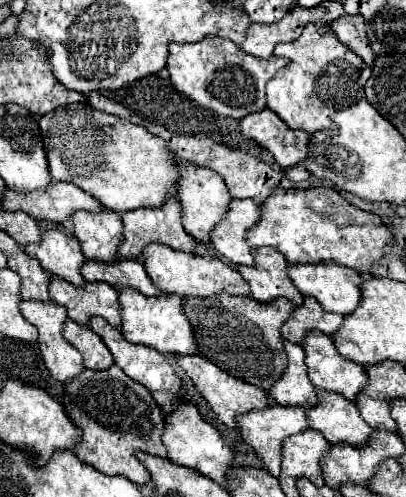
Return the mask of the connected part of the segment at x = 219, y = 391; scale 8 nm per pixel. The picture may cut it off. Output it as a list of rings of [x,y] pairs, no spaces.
[[[175,355],[177,365],[181,365],[181,369],[187,373],[187,377],[193,381],[193,385],[197,387],[197,391],[201,393],[201,397],[205,399],[205,403],[213,409],[213,413],[217,415],[217,419],[221,423],[225,423],[227,427],[235,427],[235,417],[241,413],[247,413],[251,409],[263,409],[269,405],[267,401],[267,393],[255,385],[243,383],[235,377],[231,377],[229,373],[221,371],[217,365],[213,365],[211,361],[203,359],[201,355]]]

